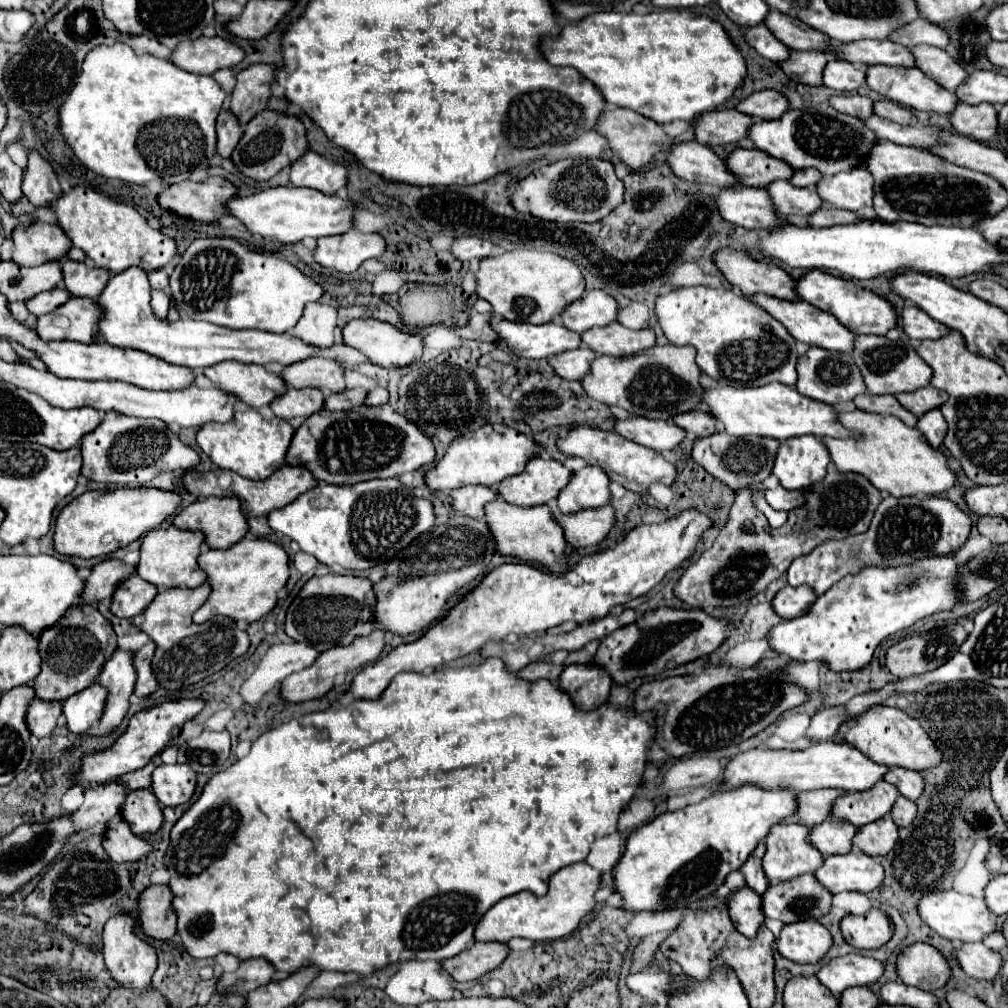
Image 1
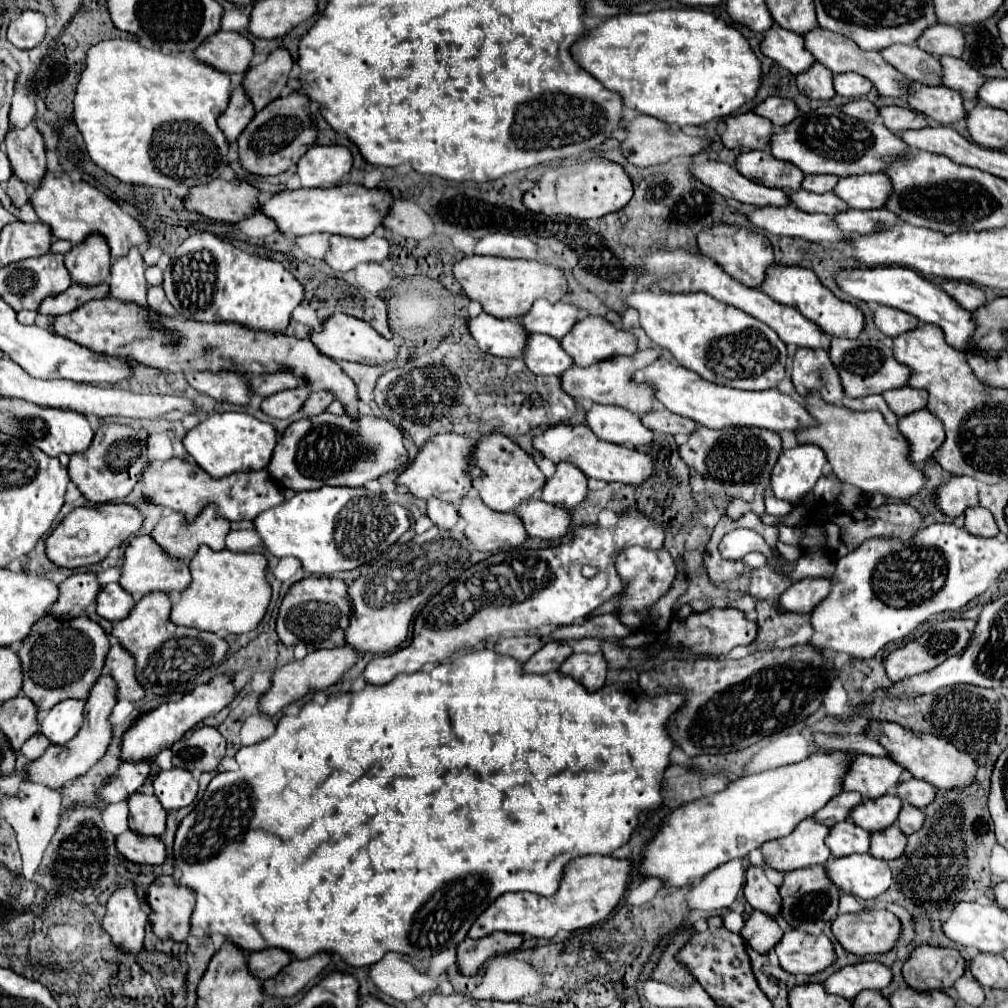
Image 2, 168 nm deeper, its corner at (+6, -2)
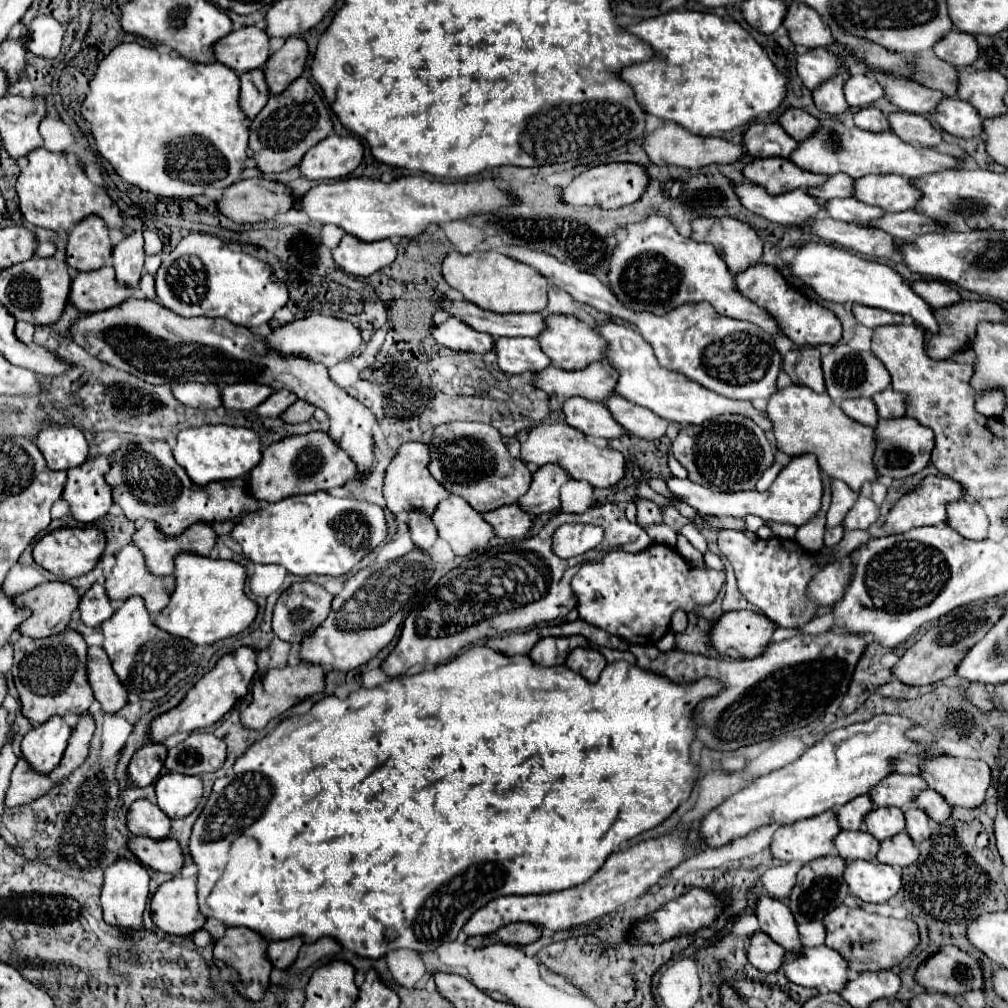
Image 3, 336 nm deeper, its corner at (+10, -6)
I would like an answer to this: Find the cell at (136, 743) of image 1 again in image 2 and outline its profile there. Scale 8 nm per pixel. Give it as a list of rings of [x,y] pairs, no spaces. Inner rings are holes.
[[[216,676],[208,684],[196,686],[190,694],[186,694],[178,702],[166,702],[158,708],[142,714],[122,736],[122,748],[120,758],[124,762],[144,762],[144,760],[156,760],[156,756],[172,748],[188,730],[192,730],[196,724],[200,724],[204,718],[208,718],[212,712],[220,712],[224,706],[228,706],[234,700],[234,686],[230,684],[230,678]]]

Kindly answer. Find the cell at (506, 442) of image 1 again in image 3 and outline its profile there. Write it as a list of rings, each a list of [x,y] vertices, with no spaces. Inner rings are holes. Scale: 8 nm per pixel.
[[[406,442],[398,448],[398,452],[392,458],[392,462],[388,464],[386,476],[384,476],[384,498],[386,498],[386,506],[392,514],[420,510],[430,516],[434,512],[434,508],[438,506],[438,502],[442,498],[448,498],[448,492],[444,490],[444,486],[438,484],[430,476],[428,468],[426,468],[428,460],[430,460],[430,452],[428,452],[428,446],[422,442]]]

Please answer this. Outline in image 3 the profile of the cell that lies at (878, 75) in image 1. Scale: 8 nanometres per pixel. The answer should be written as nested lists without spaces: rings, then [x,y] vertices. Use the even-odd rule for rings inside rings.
[[[944,98],[936,112],[936,122],[940,124],[942,130],[946,130],[952,136],[960,138],[976,138],[980,136],[982,130],[982,116],[978,110],[974,110],[972,104],[964,100],[954,100],[954,98]]]

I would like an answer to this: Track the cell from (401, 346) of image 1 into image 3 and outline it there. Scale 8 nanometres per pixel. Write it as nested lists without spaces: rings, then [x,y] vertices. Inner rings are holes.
[[[308,316],[274,328],[266,336],[266,344],[270,344],[272,350],[276,350],[282,356],[304,356],[310,358],[312,362],[320,362],[326,368],[330,368],[346,360],[362,344],[362,338],[358,328],[352,326],[348,320],[340,320],[332,316]]]

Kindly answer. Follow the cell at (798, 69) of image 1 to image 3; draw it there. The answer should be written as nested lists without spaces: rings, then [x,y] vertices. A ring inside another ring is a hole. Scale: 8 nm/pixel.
[[[836,76],[826,80],[820,88],[816,88],[812,92],[816,108],[834,116],[844,114],[848,110],[848,102],[844,98],[844,82],[846,80],[842,80],[842,76]]]

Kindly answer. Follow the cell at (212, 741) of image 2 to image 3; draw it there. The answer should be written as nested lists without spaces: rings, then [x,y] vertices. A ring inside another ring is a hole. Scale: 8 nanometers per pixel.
[[[194,732],[168,750],[166,768],[182,774],[206,774],[224,766],[226,744],[214,734]]]

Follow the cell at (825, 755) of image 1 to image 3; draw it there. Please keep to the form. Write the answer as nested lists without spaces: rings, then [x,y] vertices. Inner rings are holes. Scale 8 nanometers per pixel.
[[[890,774],[886,776],[874,790],[870,790],[872,802],[876,806],[906,806],[914,802],[914,798],[926,790],[928,784],[922,776],[908,774]]]

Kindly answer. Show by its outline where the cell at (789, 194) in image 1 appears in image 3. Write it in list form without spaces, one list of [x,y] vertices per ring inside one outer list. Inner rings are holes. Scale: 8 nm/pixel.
[[[832,198],[824,204],[824,214],[842,222],[866,224],[866,222],[878,220],[878,216],[882,216],[884,212],[878,210],[878,206],[866,206],[856,198]]]

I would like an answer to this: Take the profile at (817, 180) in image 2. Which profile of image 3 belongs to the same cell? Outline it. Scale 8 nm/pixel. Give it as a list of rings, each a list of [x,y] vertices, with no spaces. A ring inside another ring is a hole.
[[[834,174],[828,178],[826,184],[818,188],[810,188],[806,192],[820,198],[822,202],[828,202],[832,198],[846,198],[846,196],[852,196],[854,192],[854,178],[850,178],[848,174]]]

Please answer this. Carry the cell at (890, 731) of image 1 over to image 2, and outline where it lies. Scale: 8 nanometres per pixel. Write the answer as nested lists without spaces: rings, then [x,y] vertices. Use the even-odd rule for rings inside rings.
[[[870,720],[868,732],[878,736],[878,742],[886,748],[890,760],[898,762],[898,766],[902,766],[914,778],[926,780],[928,784],[932,784],[936,788],[942,788],[942,790],[964,788],[974,780],[974,774],[976,774],[976,768],[978,768],[976,762],[966,752],[960,752],[956,746],[952,746],[944,738],[914,732],[906,726],[900,726],[896,722],[886,722],[886,720],[884,722],[882,720]]]

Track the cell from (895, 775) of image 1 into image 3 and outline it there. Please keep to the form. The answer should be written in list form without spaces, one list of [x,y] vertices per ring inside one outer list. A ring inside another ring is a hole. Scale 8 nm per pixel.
[[[924,790],[920,796],[916,796],[914,804],[922,808],[934,822],[946,822],[952,814],[952,806],[934,790]]]

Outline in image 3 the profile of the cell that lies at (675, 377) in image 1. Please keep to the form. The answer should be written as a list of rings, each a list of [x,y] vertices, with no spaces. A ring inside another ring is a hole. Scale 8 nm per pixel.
[[[592,362],[582,370],[566,372],[556,366],[548,366],[534,374],[534,386],[548,396],[572,398],[582,396],[594,402],[602,402],[614,396],[614,386],[618,382],[618,372],[614,372],[608,362]]]

